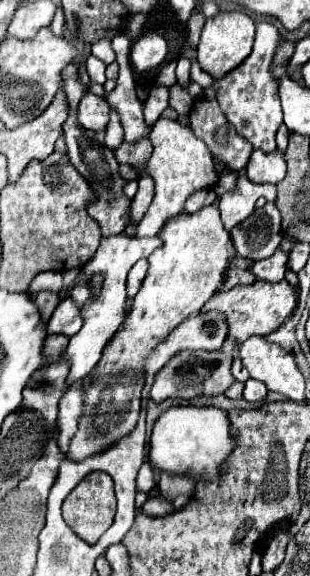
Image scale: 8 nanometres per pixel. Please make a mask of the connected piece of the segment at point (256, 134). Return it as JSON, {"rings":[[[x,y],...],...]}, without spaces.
{"rings":[[[257,22],[257,36],[255,36],[253,52],[235,70],[227,72],[221,78],[213,78],[209,72],[201,70],[197,62],[191,66],[191,78],[201,88],[215,90],[215,100],[219,102],[219,108],[225,120],[237,130],[239,136],[251,142],[253,148],[261,148],[263,152],[275,150],[275,132],[283,122],[281,102],[279,102],[279,78],[273,74],[275,56],[277,56],[277,48],[281,42],[283,38],[275,26],[271,26],[269,22]]]}

